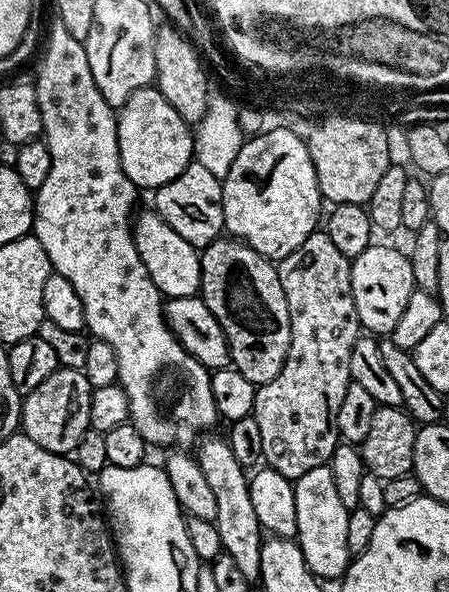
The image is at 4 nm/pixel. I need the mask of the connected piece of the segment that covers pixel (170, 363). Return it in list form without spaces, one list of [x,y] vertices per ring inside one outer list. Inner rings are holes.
[[[53,25],[53,27],[49,29],[48,48],[45,49],[44,56],[42,55],[43,51],[39,56],[39,59],[41,58],[40,68],[36,71],[34,82],[36,84],[36,92],[38,93],[38,109],[42,109],[42,125],[44,126],[43,138],[46,140],[48,148],[50,149],[50,173],[46,173],[46,181],[42,181],[42,185],[35,188],[34,191],[32,231],[38,242],[42,245],[42,249],[46,249],[46,257],[50,261],[53,272],[62,277],[66,277],[70,281],[70,285],[74,285],[74,290],[78,292],[78,297],[82,301],[82,309],[84,310],[85,328],[87,328],[95,338],[106,341],[106,345],[110,345],[111,348],[114,349],[114,353],[117,354],[118,382],[130,401],[130,422],[138,429],[138,433],[142,433],[145,444],[152,445],[152,443],[157,443],[160,447],[172,447],[168,449],[188,449],[188,446],[190,446],[192,442],[195,444],[201,436],[208,433],[203,433],[203,431],[210,430],[215,423],[218,423],[218,414],[216,412],[216,406],[214,405],[214,393],[212,392],[212,371],[201,365],[201,363],[176,340],[174,333],[168,328],[168,322],[164,319],[165,300],[162,298],[159,289],[154,285],[154,281],[150,281],[150,277],[146,273],[146,265],[142,265],[142,257],[138,257],[138,249],[134,245],[132,223],[130,222],[134,215],[132,202],[135,201],[136,195],[138,195],[138,188],[130,181],[130,177],[126,177],[126,173],[122,169],[120,150],[118,149],[118,133],[116,132],[117,112],[106,101],[106,97],[102,97],[98,85],[94,85],[94,73],[90,73],[90,61],[86,57],[84,44],[80,43],[74,37],[70,37],[70,33],[66,33],[64,27]]]

